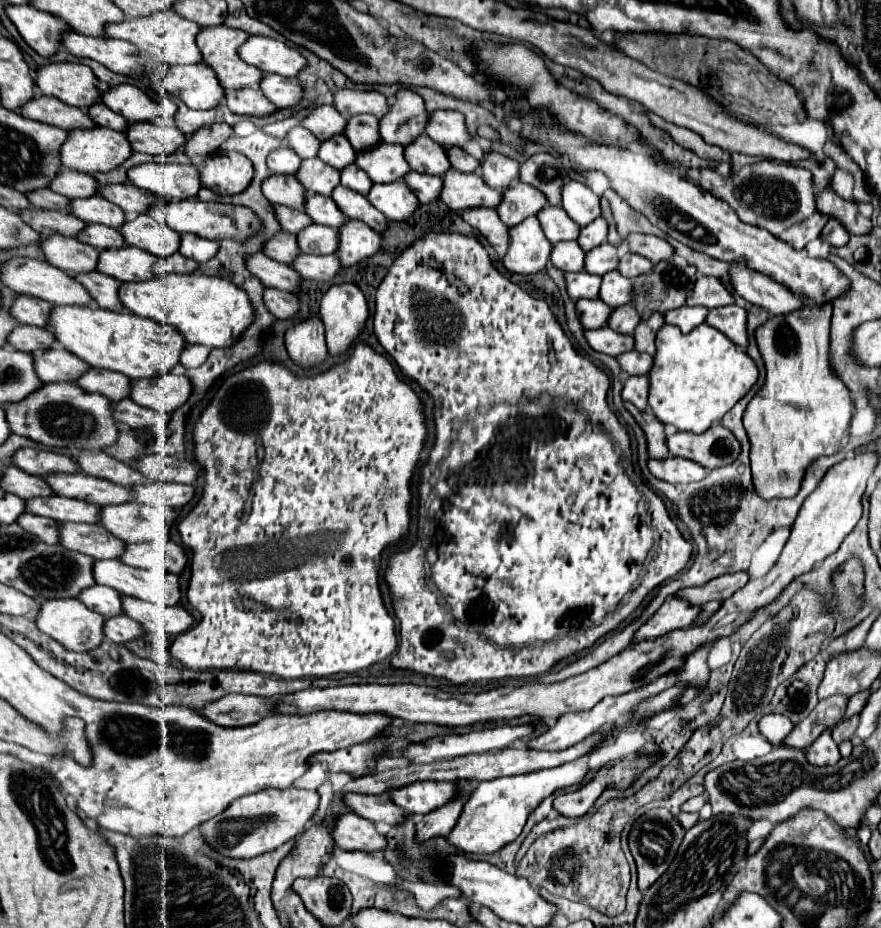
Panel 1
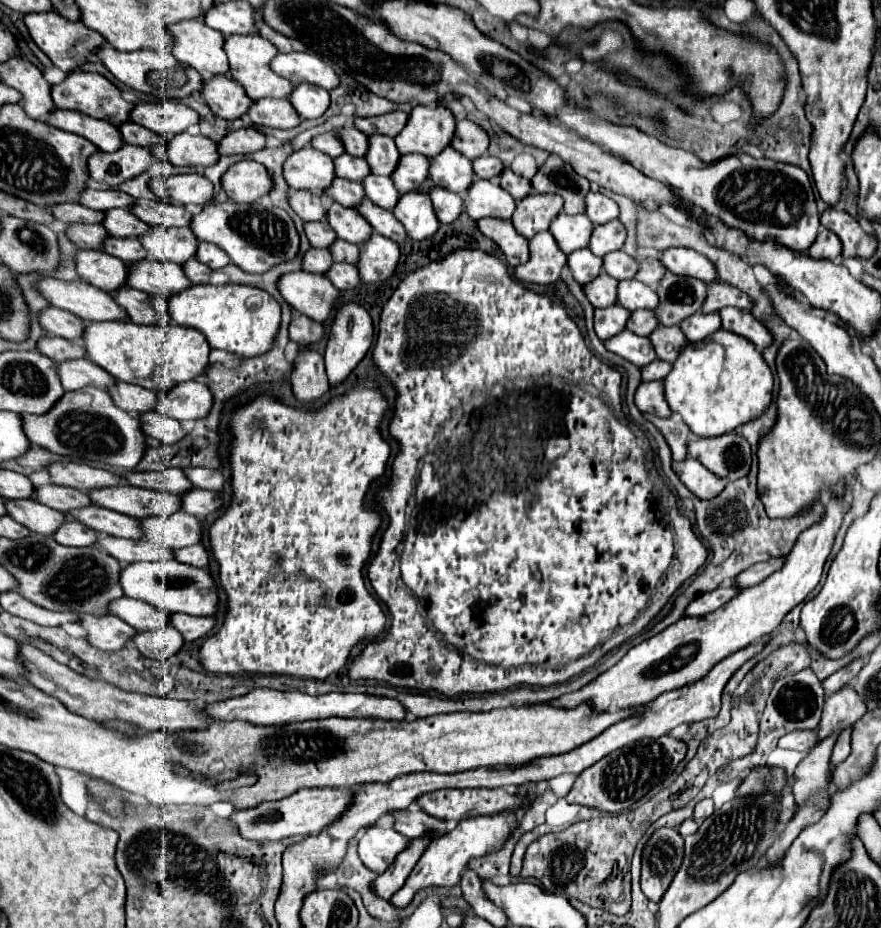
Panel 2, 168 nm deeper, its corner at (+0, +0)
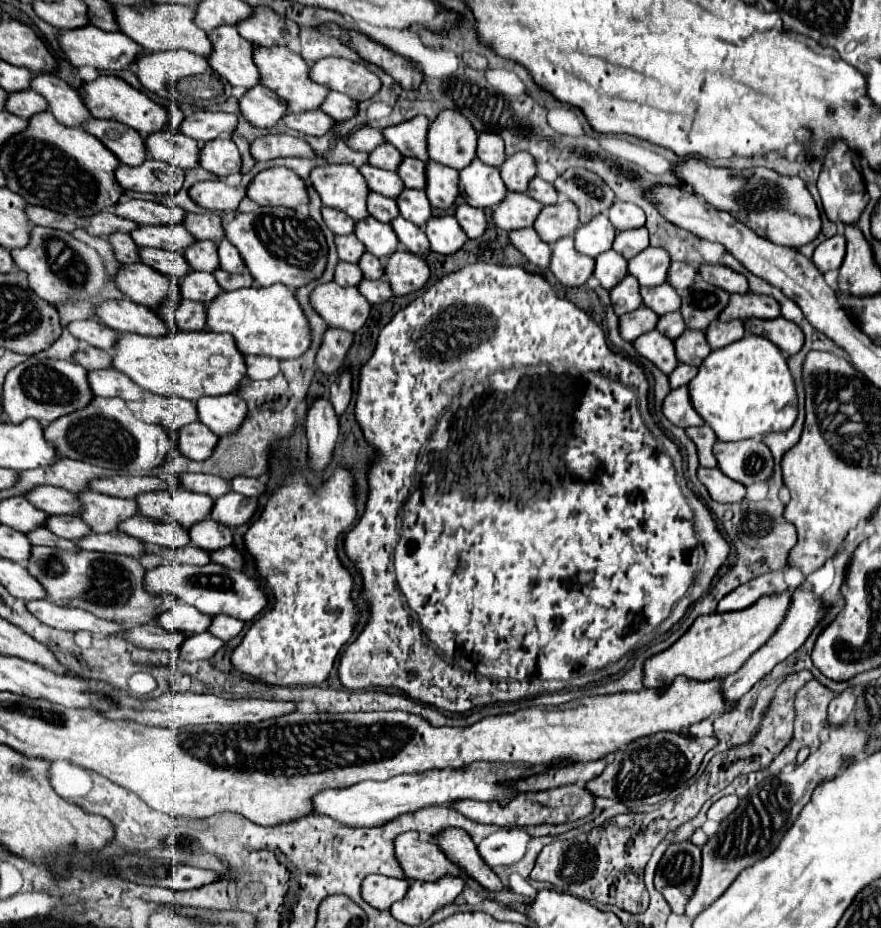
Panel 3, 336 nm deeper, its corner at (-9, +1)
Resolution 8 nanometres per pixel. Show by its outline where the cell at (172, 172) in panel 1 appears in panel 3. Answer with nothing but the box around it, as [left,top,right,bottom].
[189,180,245,210]

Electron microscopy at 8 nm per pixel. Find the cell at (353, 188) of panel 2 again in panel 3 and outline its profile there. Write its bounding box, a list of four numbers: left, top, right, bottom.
[367,190,399,222]

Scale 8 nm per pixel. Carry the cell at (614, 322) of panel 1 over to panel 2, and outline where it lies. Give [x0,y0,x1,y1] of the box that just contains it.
[628,309,660,337]

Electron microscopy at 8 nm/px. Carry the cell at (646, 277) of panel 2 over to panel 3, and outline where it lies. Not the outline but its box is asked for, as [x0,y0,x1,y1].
[667,262,697,292]

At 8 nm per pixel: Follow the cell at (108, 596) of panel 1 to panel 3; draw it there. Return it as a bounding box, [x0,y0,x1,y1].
[157,602,211,636]

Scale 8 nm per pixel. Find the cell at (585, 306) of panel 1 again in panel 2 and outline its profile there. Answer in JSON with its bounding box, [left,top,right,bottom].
[594,303,630,341]

